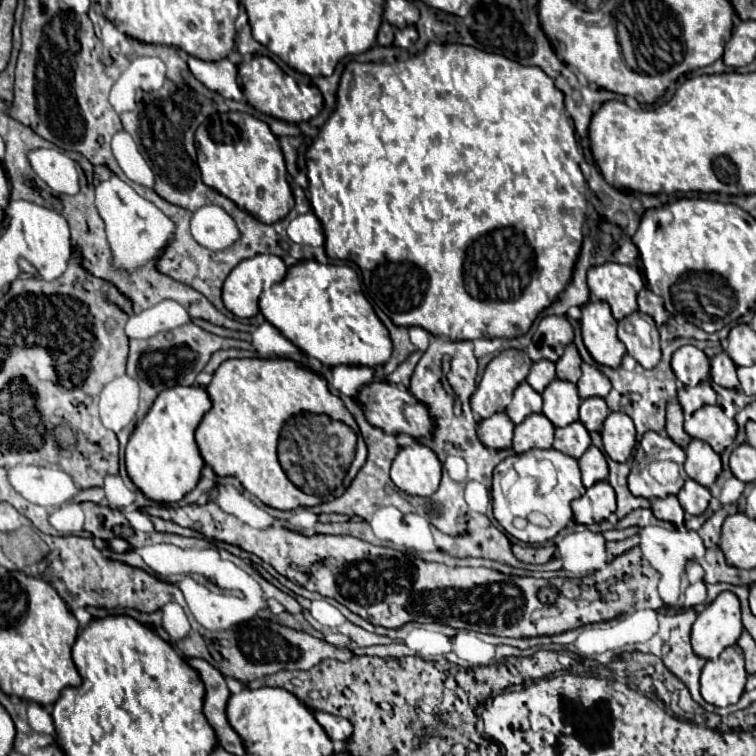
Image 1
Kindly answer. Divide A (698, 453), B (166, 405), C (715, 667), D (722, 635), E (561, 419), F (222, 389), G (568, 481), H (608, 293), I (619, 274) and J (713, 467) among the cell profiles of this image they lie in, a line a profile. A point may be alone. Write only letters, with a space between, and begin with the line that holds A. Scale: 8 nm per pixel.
A J
B
C
D
E
F
G
H I

